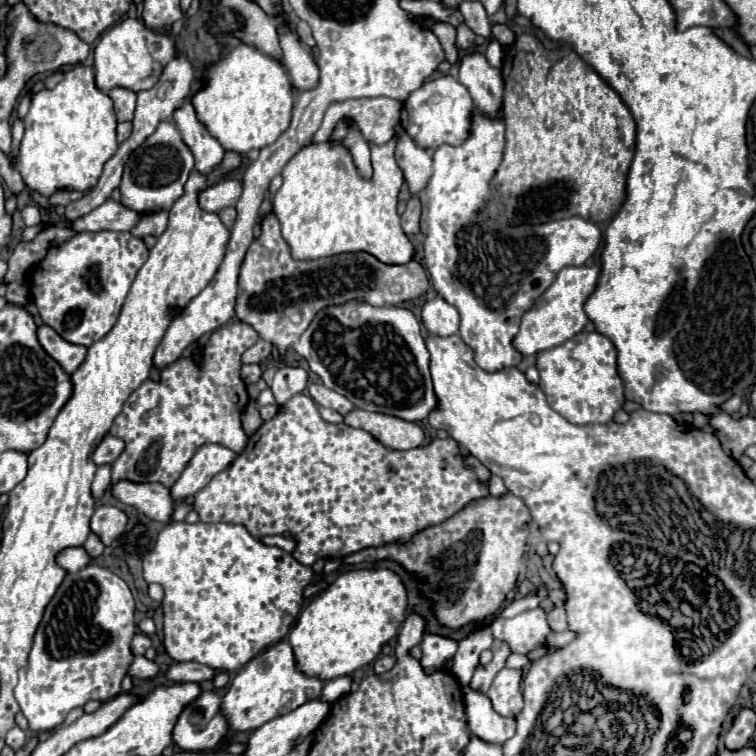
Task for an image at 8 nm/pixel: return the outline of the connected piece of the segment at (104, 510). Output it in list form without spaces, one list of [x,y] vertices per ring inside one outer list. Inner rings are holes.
[[[96,506],[92,520],[90,520],[90,532],[94,532],[104,546],[110,546],[126,528],[126,514],[114,506]]]

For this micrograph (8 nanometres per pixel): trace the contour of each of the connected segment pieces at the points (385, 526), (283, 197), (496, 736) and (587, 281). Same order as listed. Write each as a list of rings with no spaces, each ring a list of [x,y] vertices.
[[[296,394],[292,400],[288,400],[272,420],[264,422],[248,440],[248,446],[244,448],[242,454],[238,454],[238,458],[220,474],[216,474],[208,486],[204,486],[200,492],[196,492],[194,496],[194,510],[200,514],[202,522],[230,522],[230,524],[242,524],[244,528],[248,528],[250,536],[254,538],[262,538],[262,536],[272,536],[272,534],[288,534],[296,540],[296,548],[292,552],[292,556],[304,564],[304,566],[312,566],[316,560],[320,558],[342,558],[346,554],[352,552],[360,552],[364,548],[378,548],[384,544],[406,544],[410,542],[416,532],[422,532],[428,526],[436,526],[442,524],[444,520],[452,518],[458,510],[462,510],[464,506],[468,506],[474,500],[486,498],[488,496],[488,480],[490,480],[492,472],[472,454],[462,456],[458,442],[454,438],[436,438],[426,446],[418,446],[412,450],[390,450],[386,446],[382,446],[372,434],[368,434],[366,430],[356,430],[350,428],[346,424],[330,424],[326,420],[322,420],[316,402],[306,396],[306,394]]]
[[[336,142],[310,144],[302,148],[282,170],[284,184],[274,194],[272,212],[282,226],[282,236],[290,246],[294,260],[318,260],[344,252],[368,252],[376,256],[382,264],[408,264],[414,258],[414,246],[400,228],[400,216],[396,212],[398,190],[404,182],[402,170],[394,160],[394,150],[388,146],[370,146],[372,148],[372,180],[362,180],[356,172],[356,166],[346,148]]]
[[[466,686],[464,706],[466,706],[466,716],[468,716],[468,726],[474,736],[492,744],[504,744],[508,738],[514,736],[516,720],[496,714],[486,694],[476,692],[470,686]]]
[[[568,266],[562,268],[560,274],[556,276],[554,284],[538,298],[536,306],[522,316],[520,332],[514,338],[514,346],[524,354],[536,354],[540,350],[548,350],[554,346],[560,346],[562,342],[570,340],[578,332],[584,330],[588,316],[584,312],[584,302],[586,298],[594,292],[598,284],[600,268],[598,266]]]

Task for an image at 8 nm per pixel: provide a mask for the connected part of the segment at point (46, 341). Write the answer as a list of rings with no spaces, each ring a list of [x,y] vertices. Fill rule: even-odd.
[[[40,326],[38,328],[38,340],[42,344],[42,348],[68,372],[72,374],[86,358],[86,348],[84,346],[76,346],[76,344],[68,344],[62,336],[58,336],[52,328],[48,326]]]

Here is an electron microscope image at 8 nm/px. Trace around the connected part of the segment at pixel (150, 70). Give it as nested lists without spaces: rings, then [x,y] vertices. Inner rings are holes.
[[[124,18],[122,22],[108,28],[94,48],[96,86],[102,92],[108,92],[116,86],[128,88],[132,92],[148,90],[158,82],[164,66],[170,60],[174,60],[174,56],[176,42],[172,36],[144,28],[144,24],[138,18]]]

